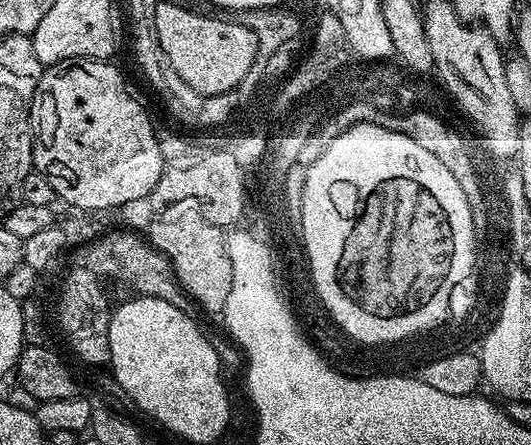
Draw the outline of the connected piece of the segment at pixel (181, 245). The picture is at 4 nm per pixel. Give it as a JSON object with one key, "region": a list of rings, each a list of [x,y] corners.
{"region":[[[201,215],[195,217],[166,217],[150,225],[148,240],[161,251],[171,265],[187,297],[195,306],[210,313],[221,314],[232,291],[232,263],[226,250],[226,233],[223,226],[213,225]]]}

